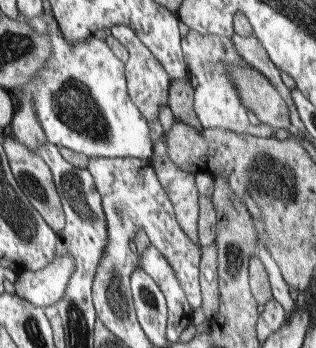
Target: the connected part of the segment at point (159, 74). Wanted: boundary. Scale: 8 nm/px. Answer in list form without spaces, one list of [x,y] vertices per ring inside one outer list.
[[[118,24],[108,32],[120,40],[120,43],[128,50],[129,59],[125,63],[125,75],[126,79],[128,79],[130,99],[137,104],[142,111],[142,115],[148,121],[159,121],[159,106],[161,104],[168,105],[170,81],[172,81],[169,78],[169,72],[165,70],[161,60],[149,50],[149,47],[142,43],[141,38],[133,28]]]

